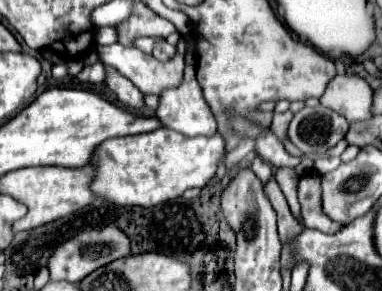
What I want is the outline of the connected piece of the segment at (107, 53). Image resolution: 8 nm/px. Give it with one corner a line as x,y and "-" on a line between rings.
180,41
178,43
178,55
168,61
168,63
160,63
158,59
154,59
152,55
146,55
142,51
138,51
136,47
122,47
120,43
102,47
98,45
98,55
100,61
108,67
114,67
116,71
120,71
120,75
124,75
126,79
130,79
142,93
146,95
162,95
164,89
170,87
178,87
178,83
182,83
182,73
184,73
184,51
186,51
186,43

